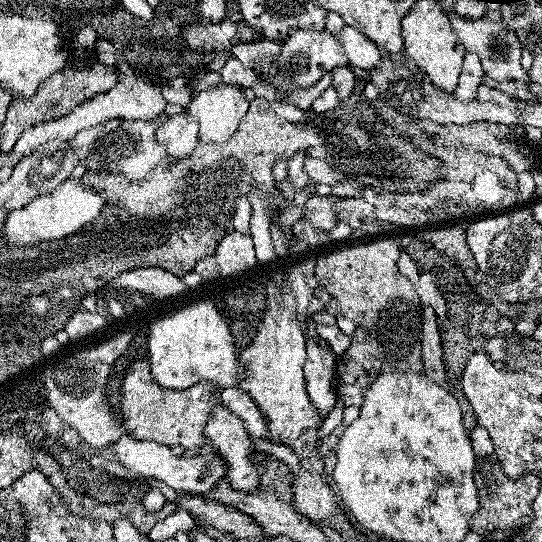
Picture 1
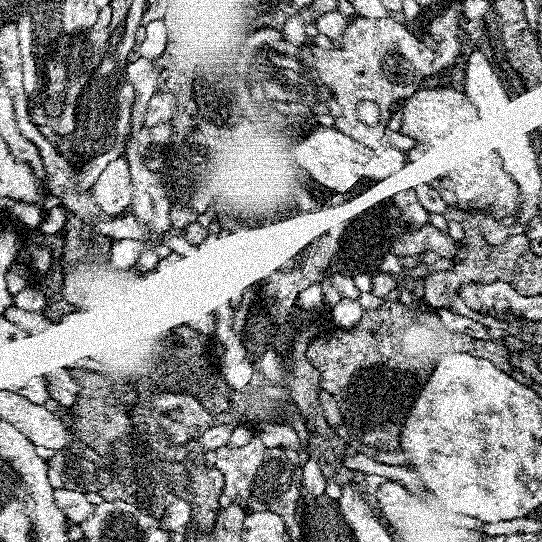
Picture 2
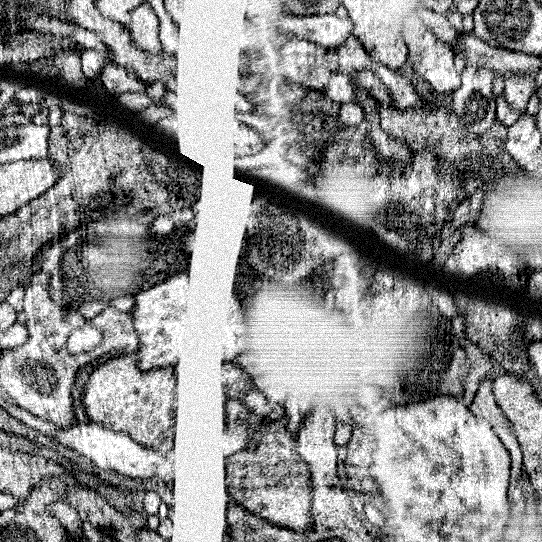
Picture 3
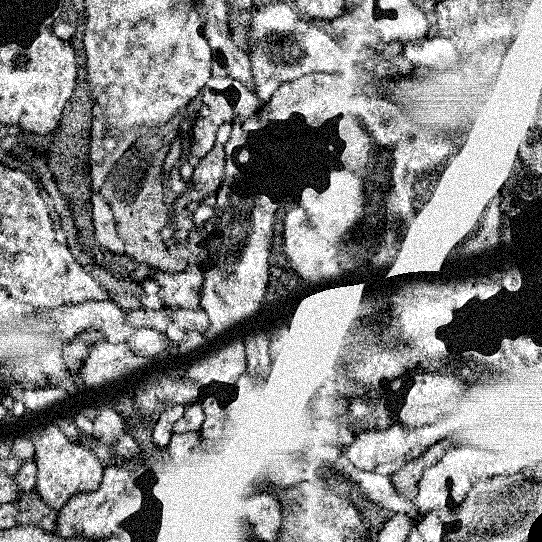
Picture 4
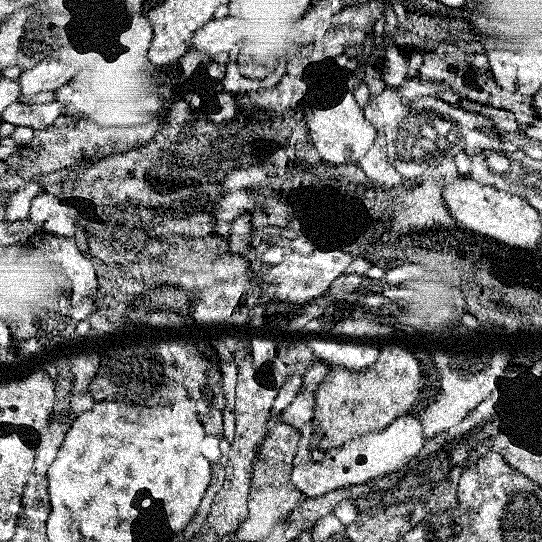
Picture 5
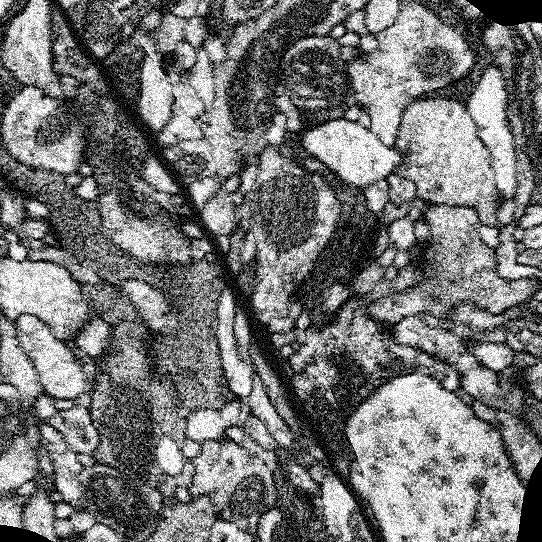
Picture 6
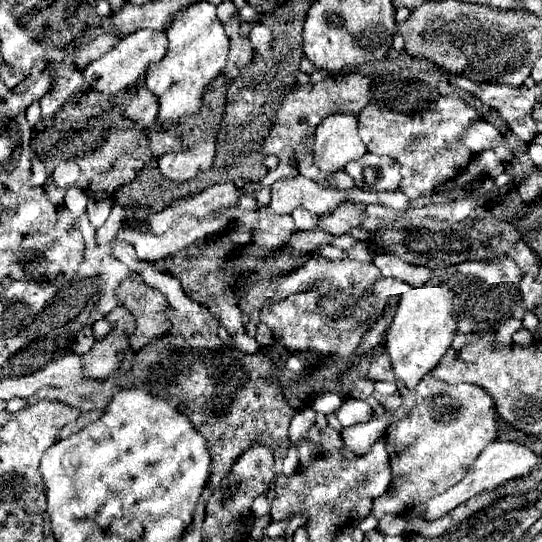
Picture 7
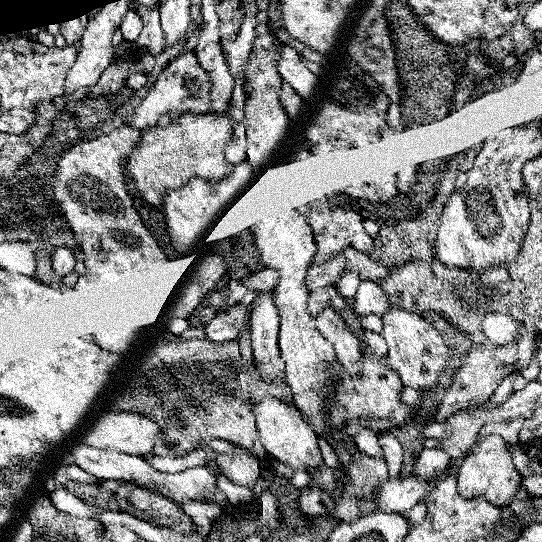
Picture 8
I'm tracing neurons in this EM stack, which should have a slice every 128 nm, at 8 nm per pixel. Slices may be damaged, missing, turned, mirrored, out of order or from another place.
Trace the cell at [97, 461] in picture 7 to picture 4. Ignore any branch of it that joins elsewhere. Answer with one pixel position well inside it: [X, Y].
[145, 42]

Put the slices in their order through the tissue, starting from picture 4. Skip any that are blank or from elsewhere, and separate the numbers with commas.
4, 8, 1, 5, 3, 2, 6, 7

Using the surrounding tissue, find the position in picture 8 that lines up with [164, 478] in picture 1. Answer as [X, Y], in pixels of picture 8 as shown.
[146, 95]

